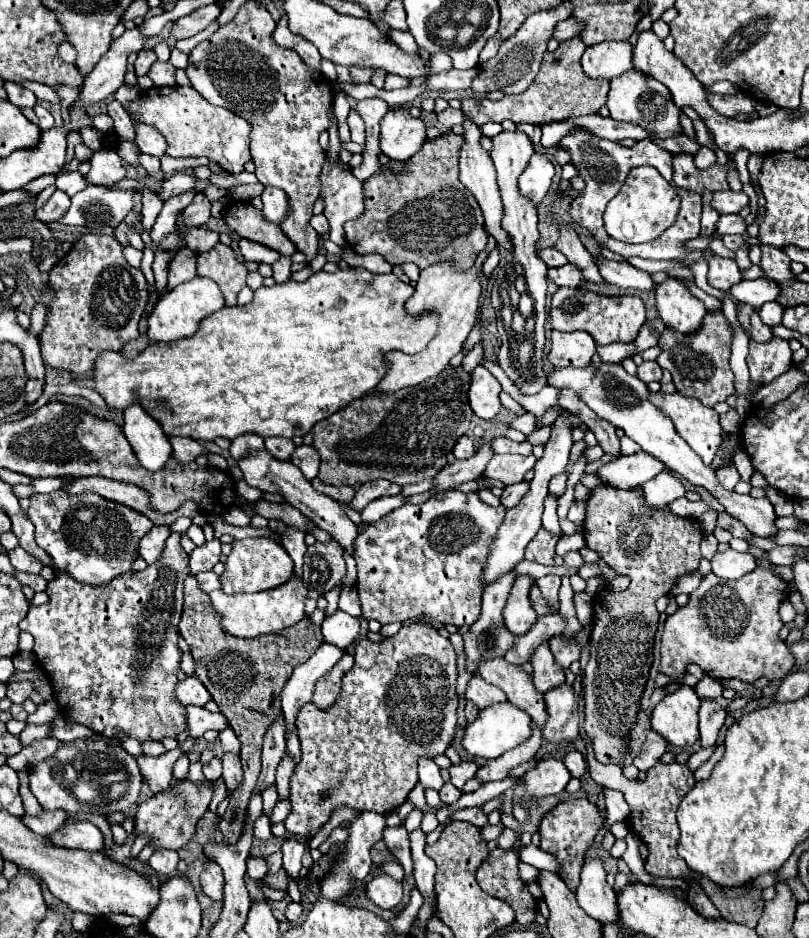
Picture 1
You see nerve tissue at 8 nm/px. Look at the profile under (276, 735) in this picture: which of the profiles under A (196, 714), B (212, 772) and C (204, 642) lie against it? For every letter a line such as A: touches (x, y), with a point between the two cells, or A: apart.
A: apart
B: apart
C: touches (261, 752)

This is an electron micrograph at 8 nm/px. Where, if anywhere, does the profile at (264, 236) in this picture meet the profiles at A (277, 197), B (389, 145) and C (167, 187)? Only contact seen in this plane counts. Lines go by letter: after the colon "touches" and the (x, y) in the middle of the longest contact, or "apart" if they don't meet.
A: touches (268, 221)
B: apart
C: apart

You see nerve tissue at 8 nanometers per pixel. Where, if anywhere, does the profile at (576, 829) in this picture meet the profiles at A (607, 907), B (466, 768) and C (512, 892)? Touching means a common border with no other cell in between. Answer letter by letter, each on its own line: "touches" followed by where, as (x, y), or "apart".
A: touches (579, 876)
B: apart
C: apart

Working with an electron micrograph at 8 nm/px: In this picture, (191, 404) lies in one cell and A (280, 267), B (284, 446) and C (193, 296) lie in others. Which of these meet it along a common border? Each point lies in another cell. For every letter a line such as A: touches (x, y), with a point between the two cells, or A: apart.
A: touches (283, 283)
B: touches (278, 436)
C: touches (190, 335)

